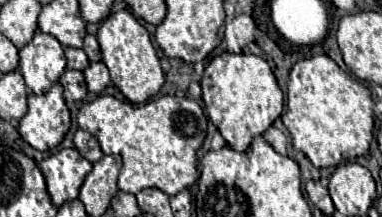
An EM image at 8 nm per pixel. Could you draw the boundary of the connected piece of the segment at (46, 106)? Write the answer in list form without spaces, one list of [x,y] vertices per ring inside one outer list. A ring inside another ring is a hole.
[[[55,83],[47,95],[29,95],[29,111],[19,121],[19,133],[37,151],[55,149],[69,131],[71,117],[63,99],[63,87]]]

